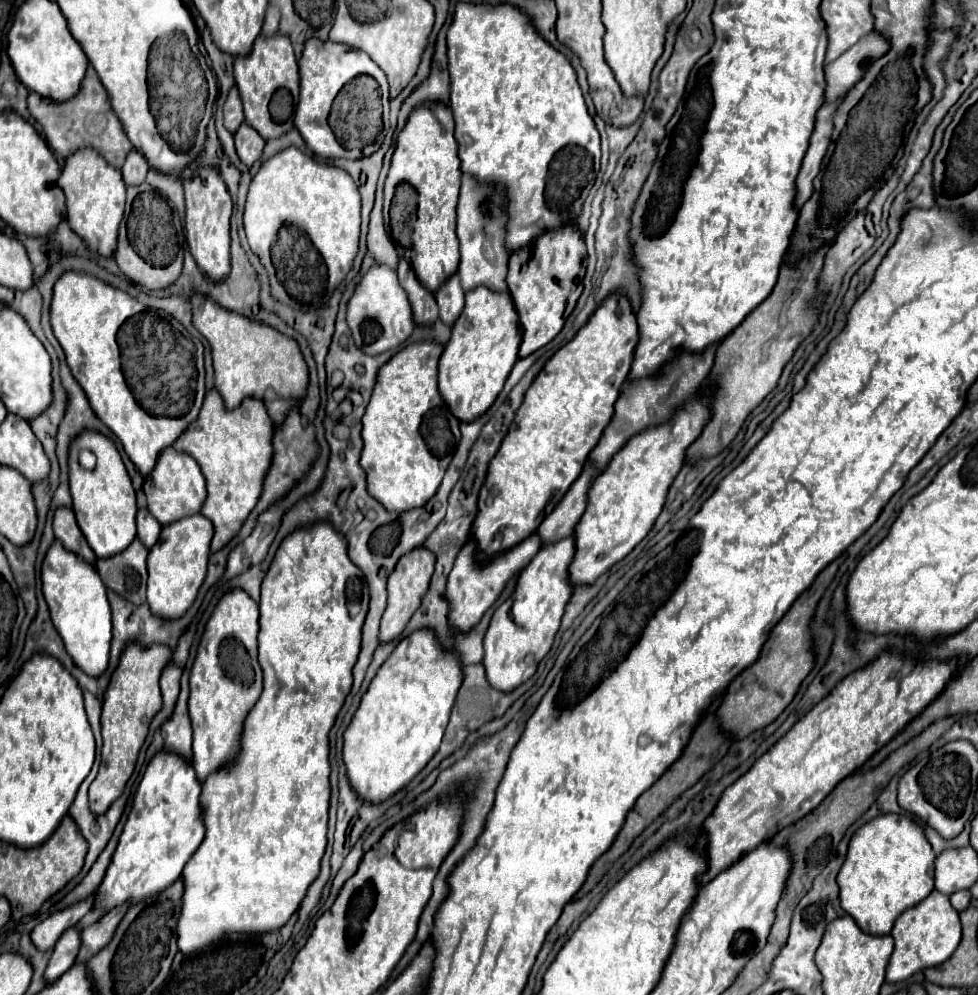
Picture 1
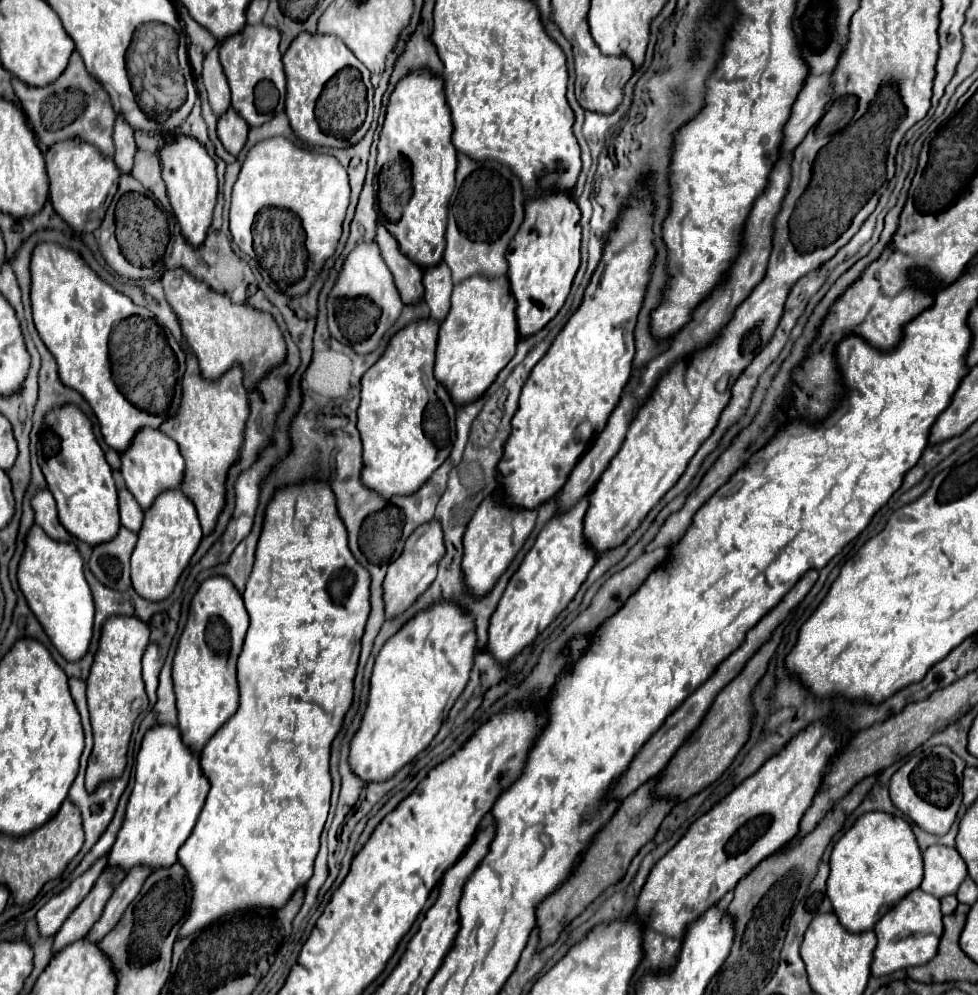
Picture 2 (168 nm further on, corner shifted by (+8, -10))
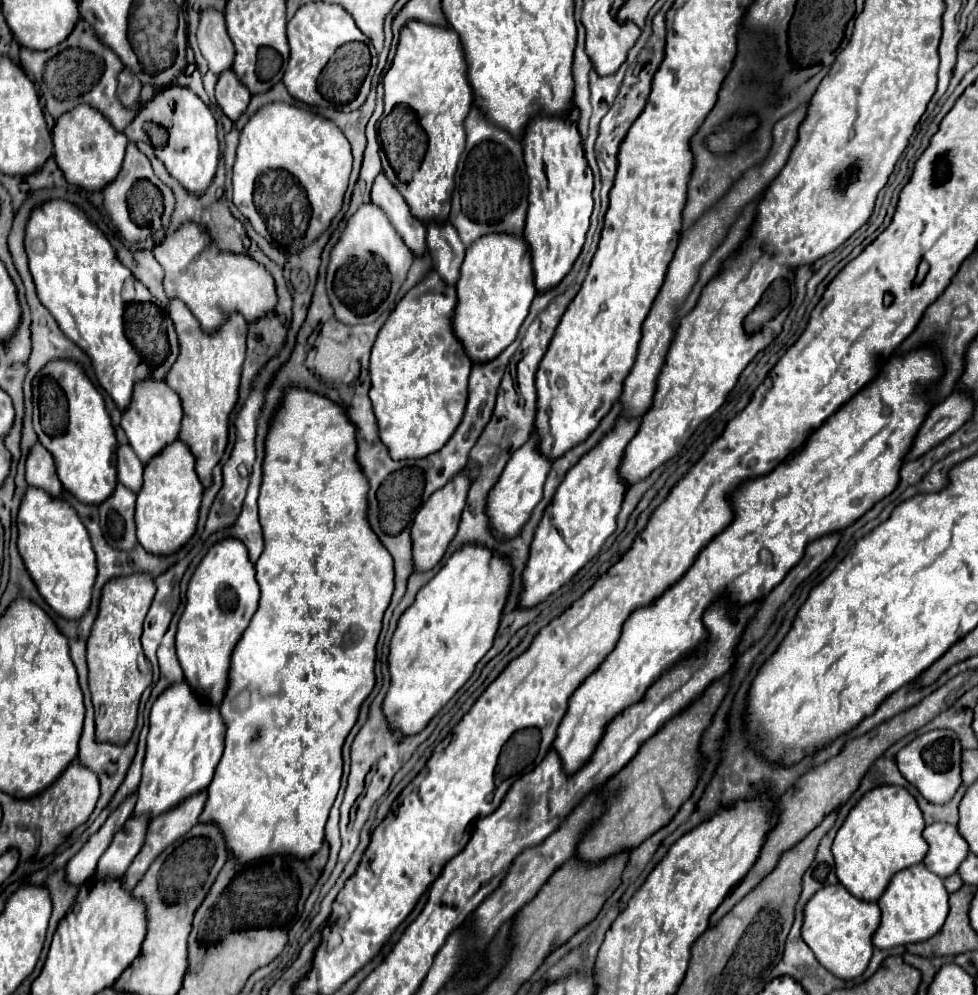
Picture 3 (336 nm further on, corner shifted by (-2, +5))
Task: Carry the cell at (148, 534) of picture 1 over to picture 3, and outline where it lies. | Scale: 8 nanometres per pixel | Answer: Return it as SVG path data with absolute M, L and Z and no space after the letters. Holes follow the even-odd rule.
M120 446L118 448L118 480L126 488L132 488L136 494L140 492L144 484L142 474L144 474L144 466L138 460L138 456L134 454L134 450L130 446Z

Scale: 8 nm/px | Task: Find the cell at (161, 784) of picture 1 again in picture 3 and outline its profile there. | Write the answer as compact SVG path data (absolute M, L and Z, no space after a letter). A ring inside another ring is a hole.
M186 682L174 684L162 692L150 710L142 782L138 786L138 802L132 816L146 816L152 820L174 810L186 798L204 792L214 778L224 750L222 730L224 722L218 708L206 704L200 696L194 696Z

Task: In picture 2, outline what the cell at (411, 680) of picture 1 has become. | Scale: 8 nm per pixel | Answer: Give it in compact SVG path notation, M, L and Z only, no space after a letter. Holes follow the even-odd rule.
M440 601L420 611L384 643L370 679L368 709L350 747L356 775L390 779L430 745L470 679L474 653L474 617L452 601Z

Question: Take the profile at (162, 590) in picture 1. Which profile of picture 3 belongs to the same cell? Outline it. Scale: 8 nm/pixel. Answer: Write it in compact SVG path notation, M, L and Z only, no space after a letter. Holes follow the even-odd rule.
M180 440L164 448L164 452L144 468L144 486L136 500L136 534L142 548L156 556L176 554L196 532L202 494L204 486L196 476L190 450Z

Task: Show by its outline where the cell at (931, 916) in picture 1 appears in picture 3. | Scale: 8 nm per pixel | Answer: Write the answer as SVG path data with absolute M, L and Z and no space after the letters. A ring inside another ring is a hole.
M916 864L898 872L882 898L878 900L882 910L882 922L874 932L874 946L880 950L916 944L932 938L946 922L948 916L948 892L944 888L944 880L924 868L924 864Z

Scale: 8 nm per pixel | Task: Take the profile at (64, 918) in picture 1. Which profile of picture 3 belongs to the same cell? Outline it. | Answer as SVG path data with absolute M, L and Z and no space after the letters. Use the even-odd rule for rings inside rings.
M132 794L130 798L126 798L106 820L106 824L82 846L82 850L66 864L66 882L70 886L80 888L94 872L96 872L96 864L102 856L102 852L106 852L106 848L110 846L110 840L114 838L114 834L122 828L122 824L132 816L136 804L136 794Z

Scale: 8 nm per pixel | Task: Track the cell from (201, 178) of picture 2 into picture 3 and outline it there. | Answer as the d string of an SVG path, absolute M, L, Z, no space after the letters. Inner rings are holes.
M170 86L154 96L142 110L136 112L136 118L126 130L128 140L136 142L136 130L142 130L146 122L154 122L168 132L168 144L156 150L156 156L164 162L168 172L194 196L202 196L206 188L212 184L218 160L220 160L220 142L216 136L216 120L210 108L188 88Z

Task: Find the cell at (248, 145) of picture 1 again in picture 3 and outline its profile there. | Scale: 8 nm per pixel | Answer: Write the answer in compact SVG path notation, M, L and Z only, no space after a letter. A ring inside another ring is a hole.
M226 70L216 84L216 100L220 104L220 108L224 110L224 114L236 122L248 108L252 94L248 92L248 88L236 78L236 74L232 70Z

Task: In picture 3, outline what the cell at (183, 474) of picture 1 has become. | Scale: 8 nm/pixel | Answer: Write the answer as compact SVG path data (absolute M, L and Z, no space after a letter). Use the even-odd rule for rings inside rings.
M146 380L146 384L140 382L134 388L134 400L130 408L122 414L122 428L142 464L148 464L166 446L170 446L180 438L180 428L182 428L180 422L182 422L180 398L168 388L166 382L156 382L156 380Z

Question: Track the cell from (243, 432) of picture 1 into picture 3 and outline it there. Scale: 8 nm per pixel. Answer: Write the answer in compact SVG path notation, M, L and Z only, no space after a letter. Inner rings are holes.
M170 300L170 318L174 320L180 338L180 356L172 366L166 382L180 396L184 418L180 440L196 458L196 472L204 488L212 486L212 468L220 462L228 446L230 414L238 402L242 364L246 358L246 320L232 314L230 320L216 334L204 334L192 312L180 302Z

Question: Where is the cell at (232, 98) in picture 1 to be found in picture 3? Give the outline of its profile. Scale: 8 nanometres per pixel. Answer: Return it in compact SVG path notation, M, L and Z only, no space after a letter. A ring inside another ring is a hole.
M206 10L200 14L198 44L200 44L202 56L206 58L210 70L216 76L220 76L228 68L232 68L234 46L226 32L224 14L220 14L216 10Z

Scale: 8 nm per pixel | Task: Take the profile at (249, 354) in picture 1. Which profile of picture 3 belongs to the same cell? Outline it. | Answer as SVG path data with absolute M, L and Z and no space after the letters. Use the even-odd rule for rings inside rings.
M188 222L186 226L178 228L174 236L166 236L166 240L154 248L154 258L166 272L166 296L172 300L182 300L198 318L206 334L214 334L216 330L220 330L220 326L234 310L240 312L248 324L252 324L264 314L270 314L274 304L278 304L274 278L264 270L264 266L260 266L246 254L236 256L220 252L212 244L208 232L198 224Z

